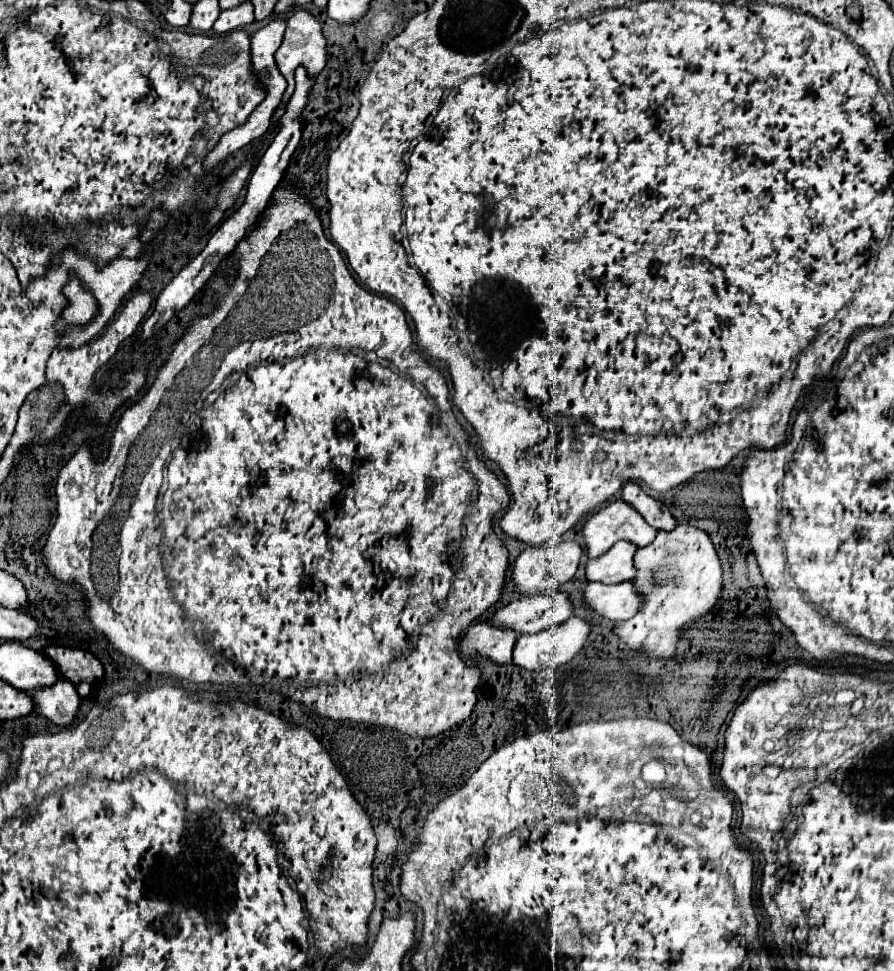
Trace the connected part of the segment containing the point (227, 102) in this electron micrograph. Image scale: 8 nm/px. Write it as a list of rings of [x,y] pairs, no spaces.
[[[173,30],[173,32],[155,32],[155,36],[165,44],[169,44],[179,58],[185,58],[187,66],[193,66],[197,74],[203,74],[207,78],[203,94],[211,100],[213,108],[219,112],[219,124],[209,128],[205,136],[207,140],[205,152],[209,154],[217,146],[221,134],[247,122],[253,108],[261,104],[267,96],[267,90],[263,90],[263,82],[259,82],[259,78],[255,78],[251,70],[251,44],[249,44],[251,36],[245,30],[235,30],[221,36],[207,36],[193,32],[187,34],[183,30]]]

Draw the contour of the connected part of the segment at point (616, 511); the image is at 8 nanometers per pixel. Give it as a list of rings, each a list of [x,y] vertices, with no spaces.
[[[615,500],[595,512],[583,526],[589,558],[605,554],[615,542],[629,540],[639,548],[655,540],[657,530],[641,518],[641,514],[627,502]]]

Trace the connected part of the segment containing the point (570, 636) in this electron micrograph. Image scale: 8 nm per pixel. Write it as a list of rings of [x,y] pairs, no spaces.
[[[571,616],[567,622],[561,622],[559,626],[553,626],[553,628],[547,628],[539,634],[523,634],[519,636],[517,644],[515,644],[515,650],[513,650],[513,662],[521,668],[527,668],[527,670],[555,670],[557,666],[569,662],[573,656],[577,656],[587,638],[589,638],[589,632],[591,632],[591,622],[587,622],[585,618],[579,618],[579,616]]]

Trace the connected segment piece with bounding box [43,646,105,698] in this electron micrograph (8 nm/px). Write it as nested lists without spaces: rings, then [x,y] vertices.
[[[47,646],[43,652],[57,664],[63,678],[71,680],[77,686],[77,692],[81,698],[91,696],[91,690],[97,684],[97,680],[103,680],[105,676],[103,664],[89,650],[67,648],[67,646]]]

